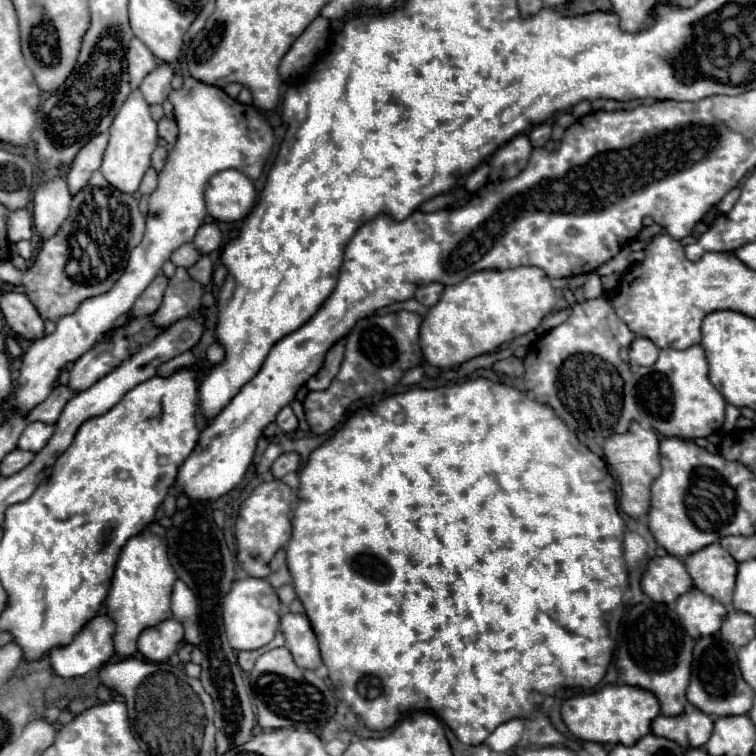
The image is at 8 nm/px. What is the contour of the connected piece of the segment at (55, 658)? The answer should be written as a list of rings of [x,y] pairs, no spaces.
[[[107,615],[91,619],[67,647],[53,649],[49,659],[57,675],[79,677],[103,667],[113,655],[115,623]]]

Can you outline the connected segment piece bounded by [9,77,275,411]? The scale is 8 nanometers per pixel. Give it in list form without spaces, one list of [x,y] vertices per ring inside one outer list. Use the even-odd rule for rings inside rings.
[[[189,77],[185,79],[183,89],[169,95],[169,101],[175,107],[179,135],[167,155],[165,167],[159,171],[157,189],[149,195],[149,213],[145,217],[145,233],[141,243],[129,251],[123,275],[107,293],[85,299],[71,315],[65,315],[57,321],[57,329],[51,335],[31,343],[23,355],[19,385],[13,389],[15,399],[9,403],[9,411],[13,411],[13,407],[29,407],[31,411],[35,405],[39,405],[53,391],[61,367],[65,367],[69,361],[77,361],[85,351],[89,351],[89,347],[93,347],[93,343],[97,343],[103,333],[113,329],[121,317],[131,311],[135,299],[157,277],[171,253],[183,243],[189,243],[203,225],[207,215],[205,189],[215,173],[223,169],[237,169],[249,179],[257,179],[261,175],[275,143],[273,129],[263,111],[259,111],[255,105],[245,105],[237,99],[231,99],[219,87],[209,87]]]

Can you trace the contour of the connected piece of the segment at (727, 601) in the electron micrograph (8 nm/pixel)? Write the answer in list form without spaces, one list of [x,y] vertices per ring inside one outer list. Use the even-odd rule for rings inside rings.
[[[711,543],[709,547],[687,555],[685,567],[699,591],[705,591],[725,607],[731,607],[737,561],[719,543]]]

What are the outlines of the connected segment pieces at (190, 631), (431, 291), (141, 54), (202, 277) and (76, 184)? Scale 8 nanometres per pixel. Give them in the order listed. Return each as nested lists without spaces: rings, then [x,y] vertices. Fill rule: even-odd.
[[[181,579],[175,581],[175,589],[173,589],[173,619],[183,623],[185,629],[185,641],[197,645],[201,641],[198,624],[198,606],[197,596],[193,591],[189,591],[189,587],[185,587],[185,583],[181,583]]]
[[[429,283],[429,285],[421,285],[415,291],[415,299],[425,305],[425,307],[433,307],[433,303],[437,303],[439,295],[441,295],[441,283]]]
[[[135,37],[129,43],[127,63],[129,63],[129,85],[133,89],[137,89],[141,85],[141,79],[145,79],[145,75],[149,75],[149,71],[153,71],[153,67],[157,67],[153,53]]]
[[[203,255],[193,267],[189,267],[187,269],[189,271],[189,275],[193,277],[193,279],[197,279],[201,285],[207,285],[209,281],[211,281],[211,275],[213,275],[213,263],[211,263],[211,259],[207,257],[207,255]]]
[[[107,133],[105,135],[97,135],[97,139],[91,139],[77,153],[75,161],[71,163],[69,175],[67,175],[67,187],[69,187],[71,195],[81,191],[81,187],[85,187],[85,183],[89,181],[91,173],[101,167],[101,157],[103,157],[103,151],[107,147],[107,139],[109,139]]]

